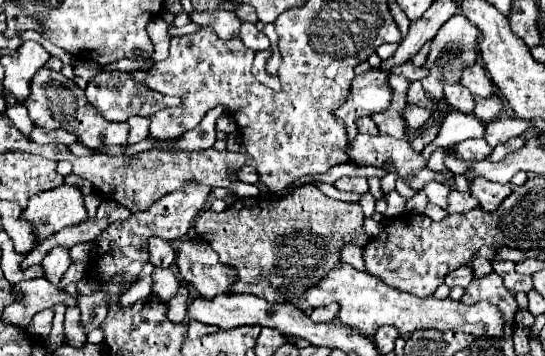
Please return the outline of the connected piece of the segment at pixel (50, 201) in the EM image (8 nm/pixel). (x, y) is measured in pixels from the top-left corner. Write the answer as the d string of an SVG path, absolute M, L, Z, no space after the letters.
M62 184L50 192L34 194L28 200L28 208L22 212L22 218L38 228L40 240L46 240L50 234L86 220L88 210L84 206L80 186Z

